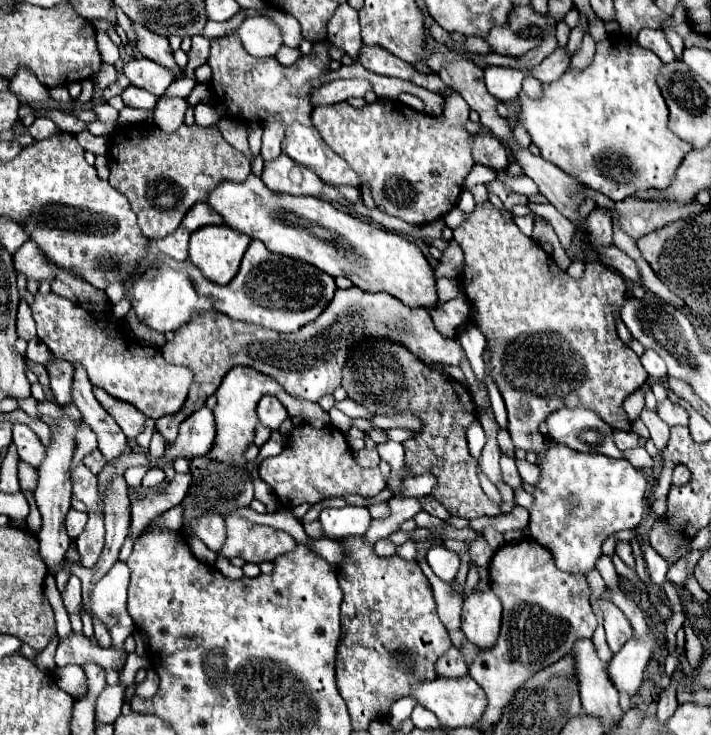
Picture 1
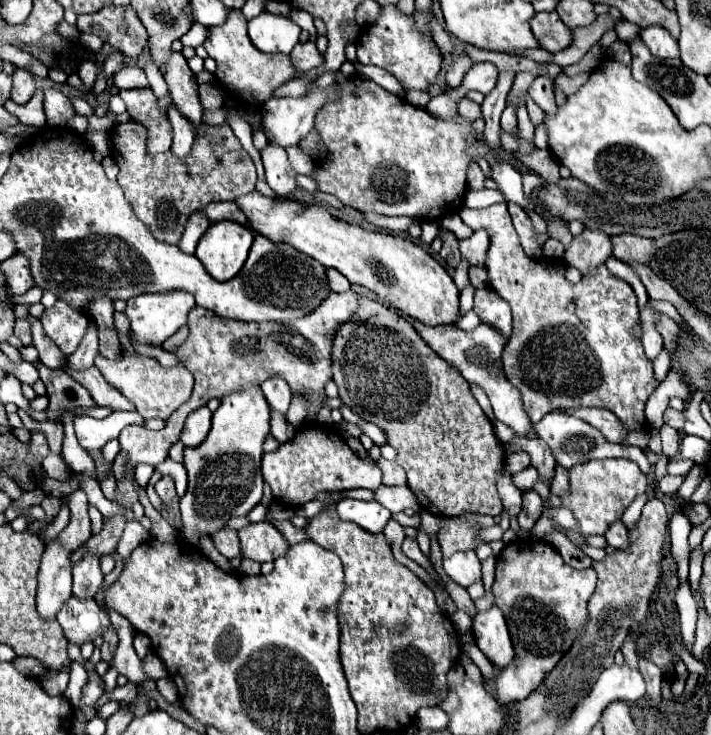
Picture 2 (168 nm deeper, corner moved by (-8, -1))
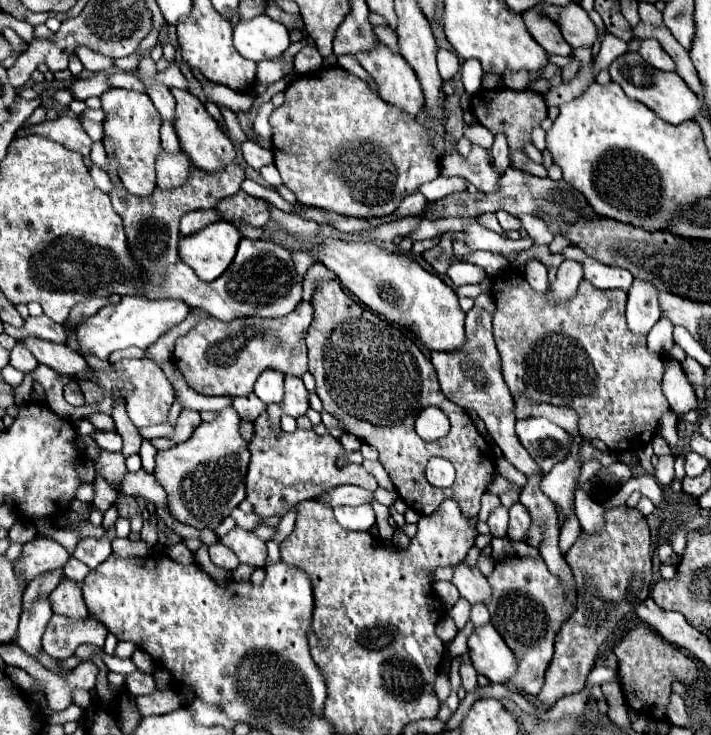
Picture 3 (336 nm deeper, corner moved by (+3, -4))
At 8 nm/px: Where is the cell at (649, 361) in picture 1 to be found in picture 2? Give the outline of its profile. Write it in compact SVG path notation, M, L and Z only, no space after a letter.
M647 303L647 307L641 311L641 323L643 323L641 345L645 349L647 359L651 359L651 361L655 361L659 357L659 353L663 351L663 339L661 339L659 331L655 329L655 317L653 315L655 315L655 309L651 309Z

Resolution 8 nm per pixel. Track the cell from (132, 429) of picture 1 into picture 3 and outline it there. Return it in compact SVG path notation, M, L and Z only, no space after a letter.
M26 336L22 340L26 350L32 352L32 356L38 360L38 364L50 366L52 370L68 376L82 376L86 370L86 360L70 350L66 344L52 344L48 340L36 338L36 336Z

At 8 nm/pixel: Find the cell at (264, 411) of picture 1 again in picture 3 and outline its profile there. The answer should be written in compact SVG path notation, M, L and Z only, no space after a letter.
M268 368L264 370L256 384L254 384L254 394L264 402L264 404L274 404L274 402L282 402L284 398L284 376L280 376L280 372Z

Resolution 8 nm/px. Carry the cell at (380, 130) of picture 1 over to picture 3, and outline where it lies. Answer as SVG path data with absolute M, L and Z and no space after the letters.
M334 66L298 76L296 82L286 88L284 96L284 104L270 116L274 130L274 166L284 186L296 194L300 204L344 216L390 216L404 196L416 192L420 184L438 178L438 158L432 152L432 138L426 130L416 120L404 116L404 112L380 100L366 80L360 80L348 70Z

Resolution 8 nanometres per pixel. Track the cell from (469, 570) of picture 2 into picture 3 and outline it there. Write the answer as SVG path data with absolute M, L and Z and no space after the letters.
M466 564L456 566L452 584L458 588L460 596L466 598L470 604L478 604L478 602L488 604L492 598L490 584L478 568L468 568Z

